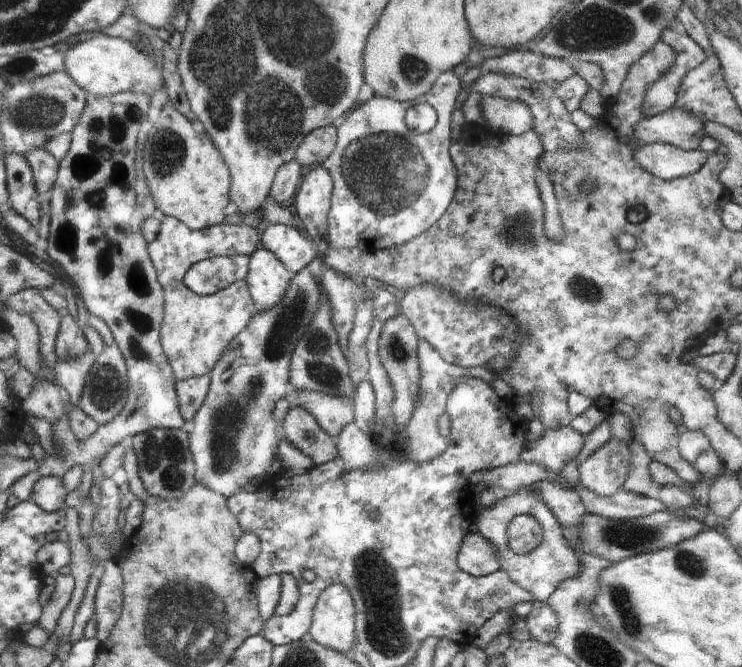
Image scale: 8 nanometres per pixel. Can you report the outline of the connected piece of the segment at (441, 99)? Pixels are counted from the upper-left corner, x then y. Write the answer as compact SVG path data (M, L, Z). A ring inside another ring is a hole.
M451 69L439 74L432 88L412 102L398 102L374 95L348 112L346 121L337 127L337 142L332 154L321 165L333 180L330 213L327 217L327 240L332 250L356 247L376 251L401 246L429 230L444 215L458 186L457 170L449 148L452 112L461 90L460 78ZM420 102L435 108L437 121L430 132L416 134L406 128L404 114L408 107Z

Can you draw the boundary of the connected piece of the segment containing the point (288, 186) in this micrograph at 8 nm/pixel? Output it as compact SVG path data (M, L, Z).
M295 158L280 166L271 184L270 198L282 204L294 197L301 184L304 170Z

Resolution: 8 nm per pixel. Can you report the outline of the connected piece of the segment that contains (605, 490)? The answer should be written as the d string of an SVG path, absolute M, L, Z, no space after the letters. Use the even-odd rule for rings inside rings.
M612 437L602 448L578 464L581 486L596 494L613 496L626 481L630 458L628 443Z

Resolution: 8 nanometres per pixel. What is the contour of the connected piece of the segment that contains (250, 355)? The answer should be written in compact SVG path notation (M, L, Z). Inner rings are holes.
M305 267L296 275L293 275L288 291L284 294L284 298L282 298L281 302L278 302L278 305L276 306L272 306L272 310L264 310L264 314L257 313L256 316L250 320L250 324L248 324L246 328L244 328L244 330L242 330L242 332L240 332L240 334L228 344L228 347L224 350L224 354L222 354L220 360L216 362L216 366L214 366L211 375L206 374L205 376L188 378L176 382L178 407L181 416L185 422L190 422L190 420L192 420L192 424L194 424L194 429L188 436L188 444L194 460L194 478L195 481L204 484L204 486L206 486L213 494L228 499L229 497L244 491L244 488L250 486L252 480L256 480L258 476L266 476L268 470L277 458L278 446L282 437L286 438L288 442L292 442L292 444L303 453L305 458L309 458L311 462L314 462L314 465L328 463L338 455L335 439L332 438L332 436L328 436L328 434L326 434L326 432L318 425L314 416L312 416L310 412L304 410L304 408L289 408L286 418L282 420L282 424L278 424L274 417L276 403L287 396L289 389L320 392L320 394L330 394L330 396L348 396L350 400L353 400L357 385L354 384L354 380L350 377L349 367L343 354L343 348L337 341L335 325L332 324L332 316L330 316L330 314L332 314L330 304L328 304L328 301L325 298L324 302L322 302L322 298L324 298L324 294L321 292L320 284L316 282L315 278L312 278L312 273L307 267Z

